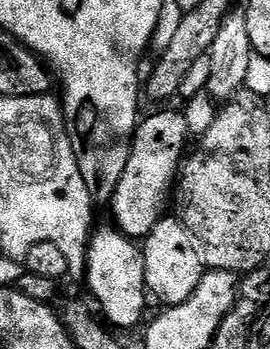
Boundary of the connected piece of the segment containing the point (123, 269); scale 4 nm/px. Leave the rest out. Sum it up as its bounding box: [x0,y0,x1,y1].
[87,227,150,329]

